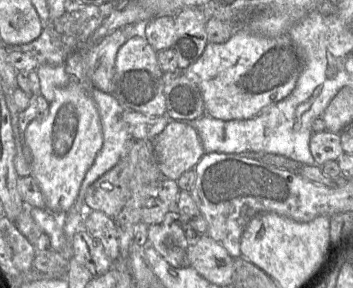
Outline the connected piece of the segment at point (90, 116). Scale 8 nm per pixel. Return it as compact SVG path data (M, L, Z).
M84 48L65 61L69 83L55 91L46 116L32 121L26 128L25 141L32 153L32 176L45 200L45 207L54 214L66 214L77 200L82 181L103 145L101 120L91 96L89 81L83 68Z

